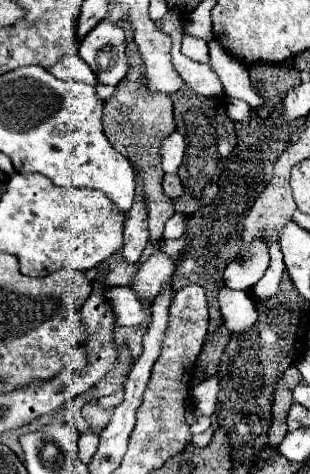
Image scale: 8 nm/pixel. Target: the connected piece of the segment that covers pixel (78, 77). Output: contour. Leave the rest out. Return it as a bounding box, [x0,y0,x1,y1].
[50,54,98,86]

